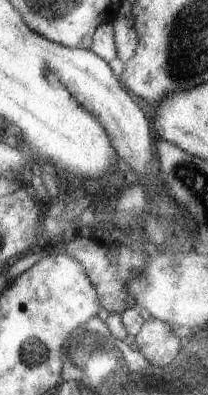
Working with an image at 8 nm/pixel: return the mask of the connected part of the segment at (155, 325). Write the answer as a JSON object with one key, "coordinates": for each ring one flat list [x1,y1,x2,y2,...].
{"coordinates":[[151,317,143,322,133,339,139,353,155,367,166,366,181,349,179,338,173,334,173,329]]}

